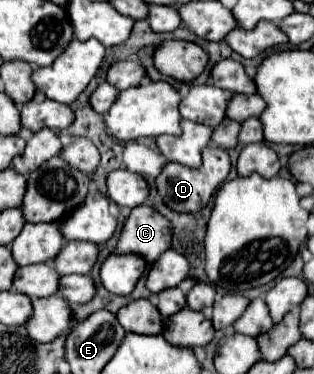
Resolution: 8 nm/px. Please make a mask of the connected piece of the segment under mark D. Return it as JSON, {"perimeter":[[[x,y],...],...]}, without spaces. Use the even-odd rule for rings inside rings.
{"perimeter":[[[207,147],[203,151],[203,165],[199,169],[189,169],[179,163],[167,163],[161,175],[155,179],[155,187],[167,207],[171,207],[173,211],[191,213],[191,211],[199,211],[199,207],[205,207],[209,203],[213,193],[227,179],[229,169],[231,169],[231,161],[229,161],[227,151],[219,147]]]}

